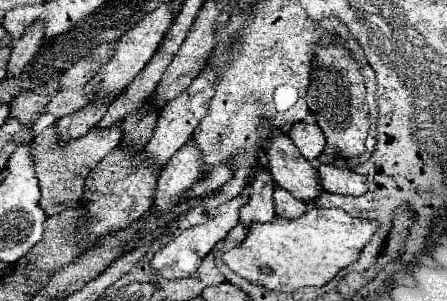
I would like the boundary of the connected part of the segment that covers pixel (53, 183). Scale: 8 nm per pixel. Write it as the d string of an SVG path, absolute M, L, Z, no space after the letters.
M49 125L47 129L43 129L41 135L37 135L31 147L31 155L35 161L35 173L41 187L41 207L47 211L47 215L55 215L63 209L81 205L83 183L89 171L93 171L93 167L97 167L97 163L119 145L119 139L121 125L113 125L109 129L91 129L85 137L67 141L63 147L59 147L57 143L55 125Z

